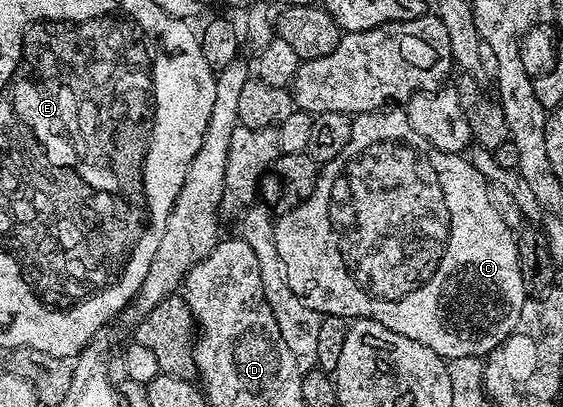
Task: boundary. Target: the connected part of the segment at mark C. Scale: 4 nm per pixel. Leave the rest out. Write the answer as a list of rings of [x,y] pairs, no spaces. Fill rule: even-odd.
[[[383,107],[381,109],[375,109],[372,113],[359,113],[352,120],[352,135],[348,139],[348,147],[344,147],[344,151],[340,151],[340,155],[336,155],[336,159],[325,162],[321,166],[318,174],[318,182],[316,183],[316,191],[312,191],[312,195],[308,195],[308,199],[304,199],[294,209],[287,209],[279,216],[274,223],[274,238],[276,239],[276,251],[280,255],[280,263],[284,263],[284,271],[288,275],[288,287],[292,287],[292,291],[298,298],[302,300],[308,307],[312,307],[317,313],[325,316],[340,316],[345,319],[365,319],[367,321],[379,321],[384,327],[388,327],[392,331],[396,331],[396,335],[404,335],[408,339],[416,339],[420,343],[424,343],[424,347],[432,347],[432,351],[436,351],[436,355],[451,359],[453,357],[460,356],[474,356],[478,358],[485,358],[491,353],[498,345],[503,345],[508,339],[508,335],[516,327],[516,323],[520,319],[520,311],[524,307],[524,303],[528,299],[526,288],[524,287],[524,279],[520,275],[520,259],[518,258],[518,239],[513,235],[507,224],[503,222],[498,215],[496,215],[496,209],[492,207],[487,191],[488,182],[482,177],[480,171],[476,169],[470,159],[465,156],[456,153],[445,153],[440,151],[436,147],[432,147],[432,143],[428,143],[428,139],[424,139],[424,135],[418,134],[412,127],[412,123],[408,123],[405,112],[398,107]],[[404,157],[418,157],[422,159],[430,171],[434,173],[434,179],[436,179],[436,189],[438,189],[438,195],[442,197],[442,207],[440,207],[440,217],[444,217],[444,223],[446,223],[446,233],[444,233],[444,239],[442,239],[442,245],[440,245],[440,251],[438,251],[438,259],[432,267],[432,271],[428,273],[426,279],[422,279],[414,289],[408,289],[404,295],[400,297],[384,297],[384,295],[378,295],[374,293],[366,283],[362,283],[356,275],[356,261],[354,261],[354,249],[348,249],[348,243],[354,241],[354,229],[350,227],[350,231],[344,231],[344,227],[340,225],[340,219],[334,219],[334,207],[336,207],[336,185],[340,181],[356,181],[360,179],[360,183],[368,185],[366,183],[366,171],[372,171],[374,177],[370,177],[370,183],[374,185],[370,189],[370,193],[376,193],[378,189],[380,191],[386,191],[388,187],[378,187],[378,179],[386,179],[388,183],[388,175],[382,177],[382,173],[392,173],[392,169],[396,167],[394,163],[400,163],[402,169],[406,169],[406,159]]]

